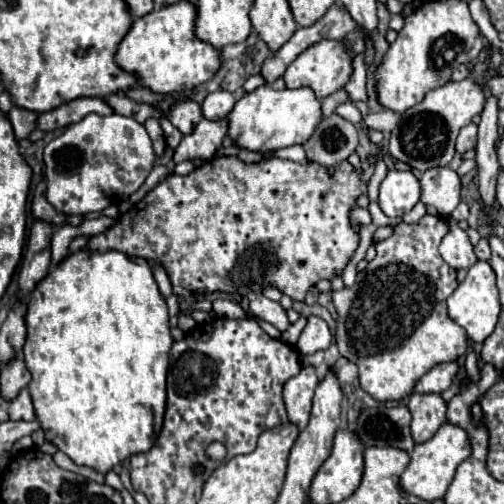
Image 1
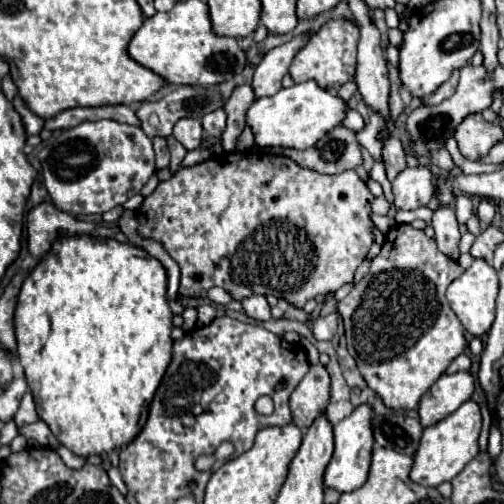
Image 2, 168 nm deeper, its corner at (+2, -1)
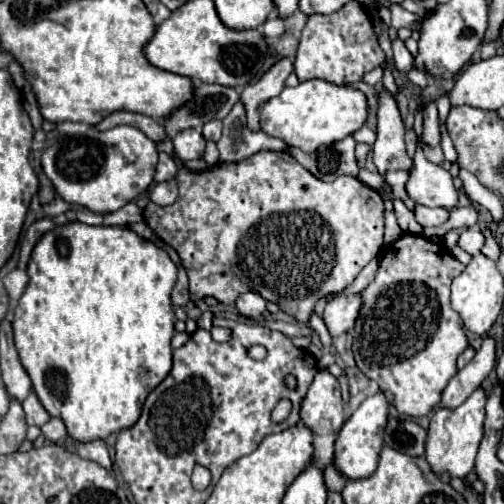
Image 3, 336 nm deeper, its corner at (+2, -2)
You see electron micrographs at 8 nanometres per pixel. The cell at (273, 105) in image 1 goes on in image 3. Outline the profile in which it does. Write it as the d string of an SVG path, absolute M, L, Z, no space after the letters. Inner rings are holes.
M308 79L296 87L286 87L280 95L272 97L262 109L262 131L280 137L288 147L298 147L306 153L316 151L320 145L332 145L356 133L368 119L366 95L348 85L334 85L324 79Z

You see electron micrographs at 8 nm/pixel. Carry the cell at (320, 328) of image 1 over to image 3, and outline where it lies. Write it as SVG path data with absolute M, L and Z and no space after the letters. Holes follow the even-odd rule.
M360 293L332 299L324 311L324 323L330 331L330 335L336 337L336 335L350 331L356 325L360 307L362 307L362 295Z

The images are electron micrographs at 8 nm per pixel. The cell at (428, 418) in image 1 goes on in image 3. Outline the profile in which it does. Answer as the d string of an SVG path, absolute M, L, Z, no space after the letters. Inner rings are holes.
M484 337L482 347L478 349L476 357L460 369L448 383L446 391L442 393L442 401L436 409L440 407L456 407L466 401L466 397L480 387L480 383L488 377L488 373L496 367L496 339L494 337Z

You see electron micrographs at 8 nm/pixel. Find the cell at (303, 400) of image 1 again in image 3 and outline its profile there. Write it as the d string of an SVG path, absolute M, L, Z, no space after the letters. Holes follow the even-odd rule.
M318 371L308 395L302 403L302 411L300 411L302 423L308 425L313 431L314 457L318 466L327 465L333 458L334 444L342 423L346 421L344 417L344 403L342 403L342 395L340 395L340 383L334 375L330 375L328 371Z

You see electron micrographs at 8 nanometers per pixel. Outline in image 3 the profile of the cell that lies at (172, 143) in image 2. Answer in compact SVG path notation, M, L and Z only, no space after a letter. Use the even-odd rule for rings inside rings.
M176 179L168 181L168 183L158 183L154 185L152 193L150 193L150 201L160 205L160 207L166 207L166 205L172 205L178 197L178 183Z

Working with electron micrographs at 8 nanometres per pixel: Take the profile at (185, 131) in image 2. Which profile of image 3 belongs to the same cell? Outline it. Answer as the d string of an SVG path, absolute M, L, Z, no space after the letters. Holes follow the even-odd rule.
M186 129L186 131L178 133L178 135L172 139L172 143L174 143L176 157L180 157L180 161L202 159L204 147L206 147L206 141L204 141L202 133L198 133L196 129Z

